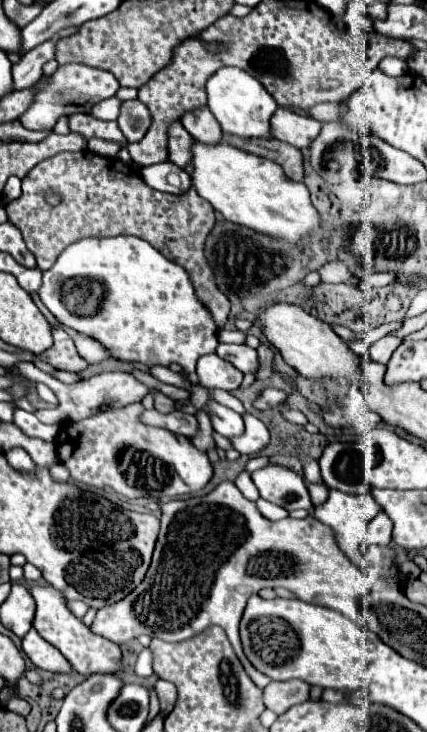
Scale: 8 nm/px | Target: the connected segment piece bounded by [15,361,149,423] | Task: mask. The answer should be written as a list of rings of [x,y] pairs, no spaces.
[[[19,361],[15,365],[15,369],[25,375],[27,379],[31,381],[41,381],[45,383],[59,399],[59,405],[55,407],[55,411],[49,411],[51,413],[51,419],[49,423],[57,423],[61,419],[81,419],[81,417],[89,417],[93,413],[97,413],[97,407],[105,407],[105,405],[113,405],[113,407],[125,407],[129,403],[135,403],[135,401],[141,401],[149,387],[143,385],[141,381],[137,381],[131,373],[121,373],[121,371],[115,371],[115,373],[99,373],[99,375],[93,375],[89,379],[83,379],[83,381],[77,381],[77,383],[61,383],[59,379],[55,379],[53,375],[37,369],[31,361]]]

